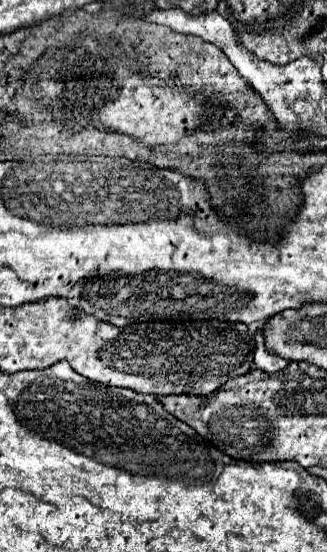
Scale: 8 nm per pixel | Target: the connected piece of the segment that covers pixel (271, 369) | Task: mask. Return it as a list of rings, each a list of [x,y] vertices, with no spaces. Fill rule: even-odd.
[[[256,331],[254,335],[256,339],[256,351],[254,351],[254,363],[258,369],[266,371],[266,373],[276,373],[276,371],[282,371],[290,361],[288,359],[282,359],[278,355],[272,355],[272,353],[266,353],[264,349],[264,339],[262,339],[262,333]]]

